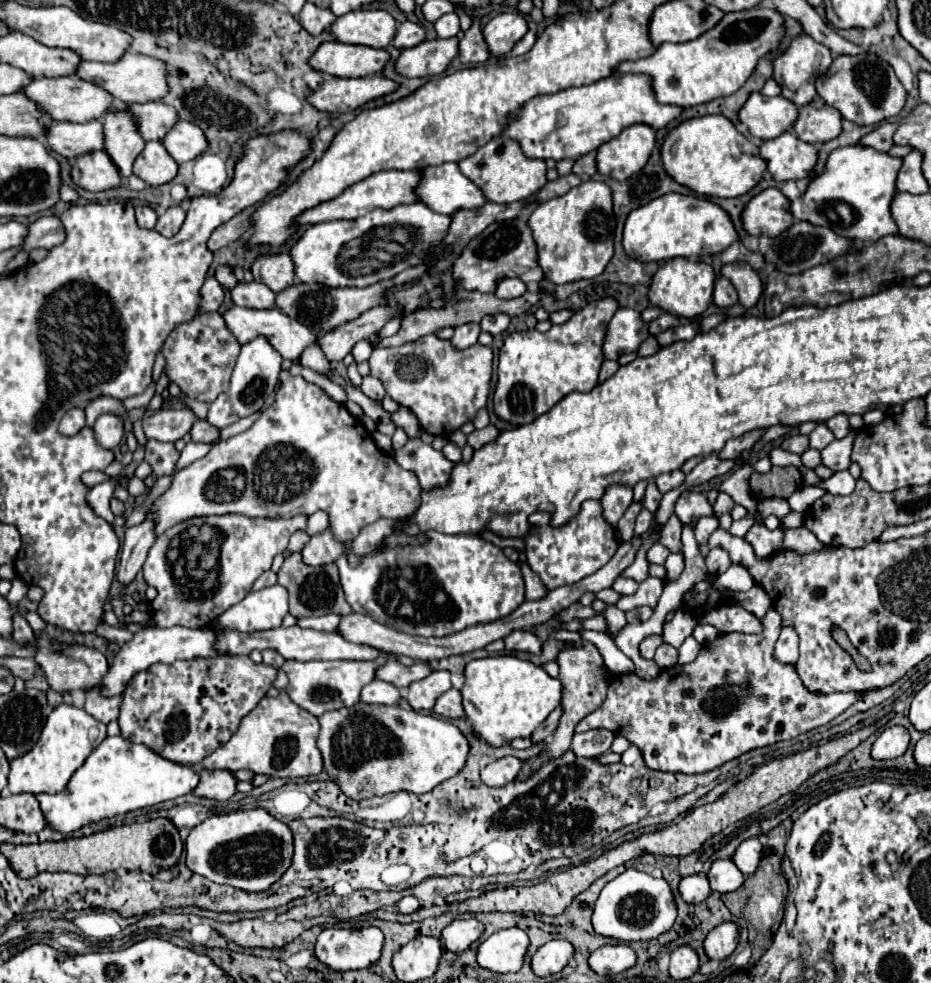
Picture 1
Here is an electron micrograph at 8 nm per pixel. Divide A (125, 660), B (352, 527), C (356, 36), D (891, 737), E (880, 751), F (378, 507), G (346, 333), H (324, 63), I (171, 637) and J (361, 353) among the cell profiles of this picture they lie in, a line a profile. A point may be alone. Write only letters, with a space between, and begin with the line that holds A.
A I
B F
C
D E
G
H
J

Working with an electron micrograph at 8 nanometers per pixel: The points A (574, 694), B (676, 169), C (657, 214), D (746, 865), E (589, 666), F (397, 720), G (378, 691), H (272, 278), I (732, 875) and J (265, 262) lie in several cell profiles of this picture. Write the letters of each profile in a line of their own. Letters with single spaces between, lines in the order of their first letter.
A E
B
C
D
F
G
H J
I

